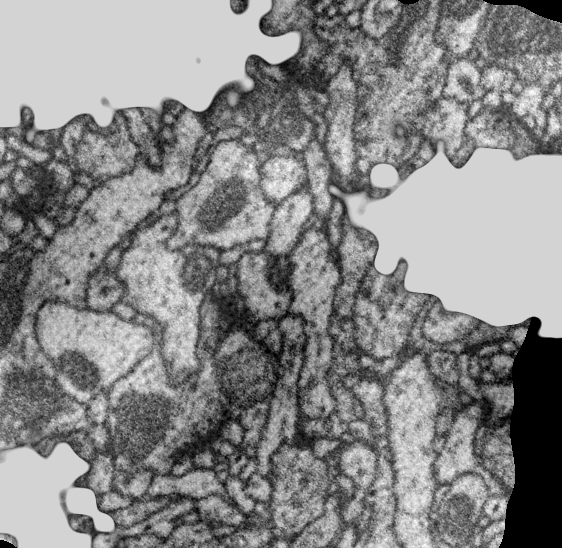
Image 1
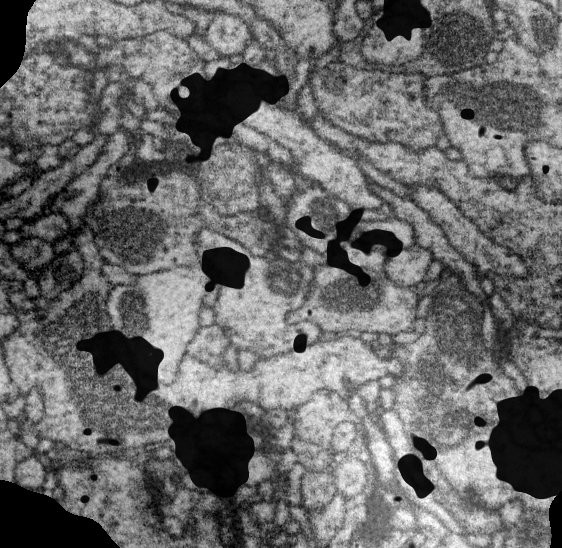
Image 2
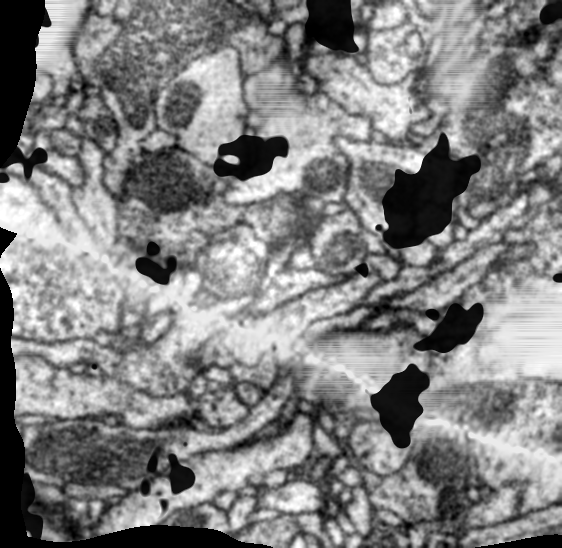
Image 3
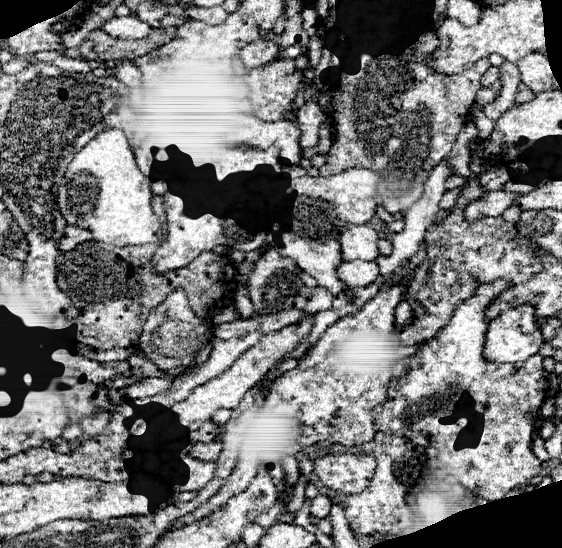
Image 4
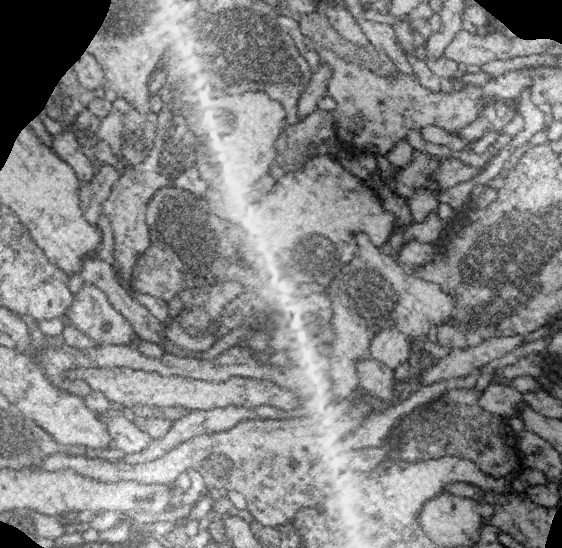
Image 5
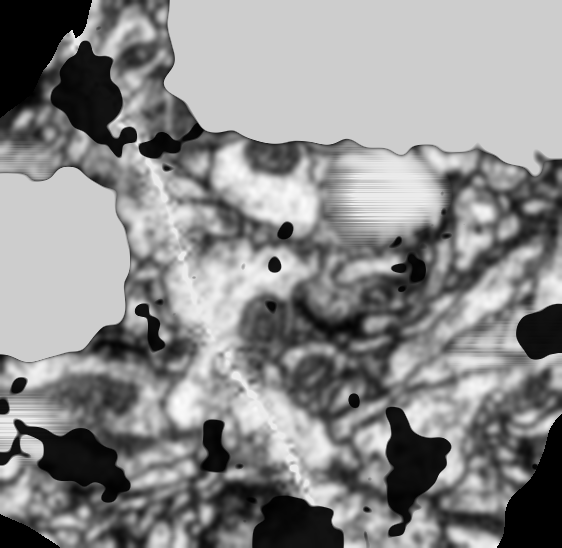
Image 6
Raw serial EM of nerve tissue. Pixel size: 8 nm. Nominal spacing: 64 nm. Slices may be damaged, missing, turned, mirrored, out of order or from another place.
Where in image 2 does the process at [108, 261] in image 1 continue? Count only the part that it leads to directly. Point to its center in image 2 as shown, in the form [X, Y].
[248, 359]

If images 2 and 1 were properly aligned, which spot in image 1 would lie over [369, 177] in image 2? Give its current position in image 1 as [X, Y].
[330, 259]

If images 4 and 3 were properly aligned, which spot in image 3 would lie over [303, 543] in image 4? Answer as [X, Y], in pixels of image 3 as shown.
[320, 506]

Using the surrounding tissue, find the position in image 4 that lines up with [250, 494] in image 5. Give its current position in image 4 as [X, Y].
[327, 433]

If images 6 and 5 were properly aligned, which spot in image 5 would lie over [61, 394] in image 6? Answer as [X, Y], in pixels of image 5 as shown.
[531, 222]

